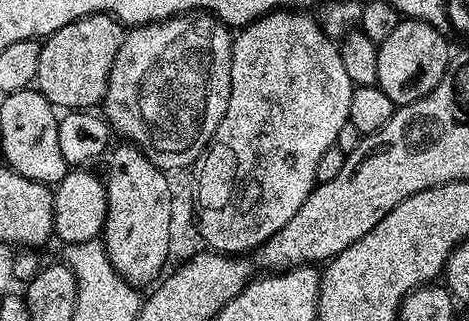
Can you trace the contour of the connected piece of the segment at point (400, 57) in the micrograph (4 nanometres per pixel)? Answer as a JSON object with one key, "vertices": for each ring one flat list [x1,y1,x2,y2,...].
{"vertices":[[402,17,400,24,379,43,379,76,377,85,387,96,391,96,394,107,406,106,431,92,439,80,443,80,449,67,451,49,449,42,440,34,438,27,422,18]]}

